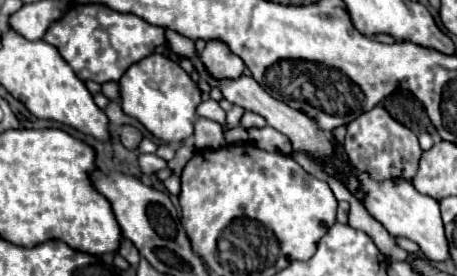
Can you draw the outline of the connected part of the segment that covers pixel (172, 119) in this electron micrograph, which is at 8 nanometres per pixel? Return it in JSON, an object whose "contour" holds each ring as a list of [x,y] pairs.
{"contour":[[[161,53],[147,55],[123,73],[119,93],[123,113],[135,117],[151,135],[163,139],[165,143],[179,143],[193,135],[193,125],[197,121],[195,109],[201,103],[201,89],[177,61]]]}

